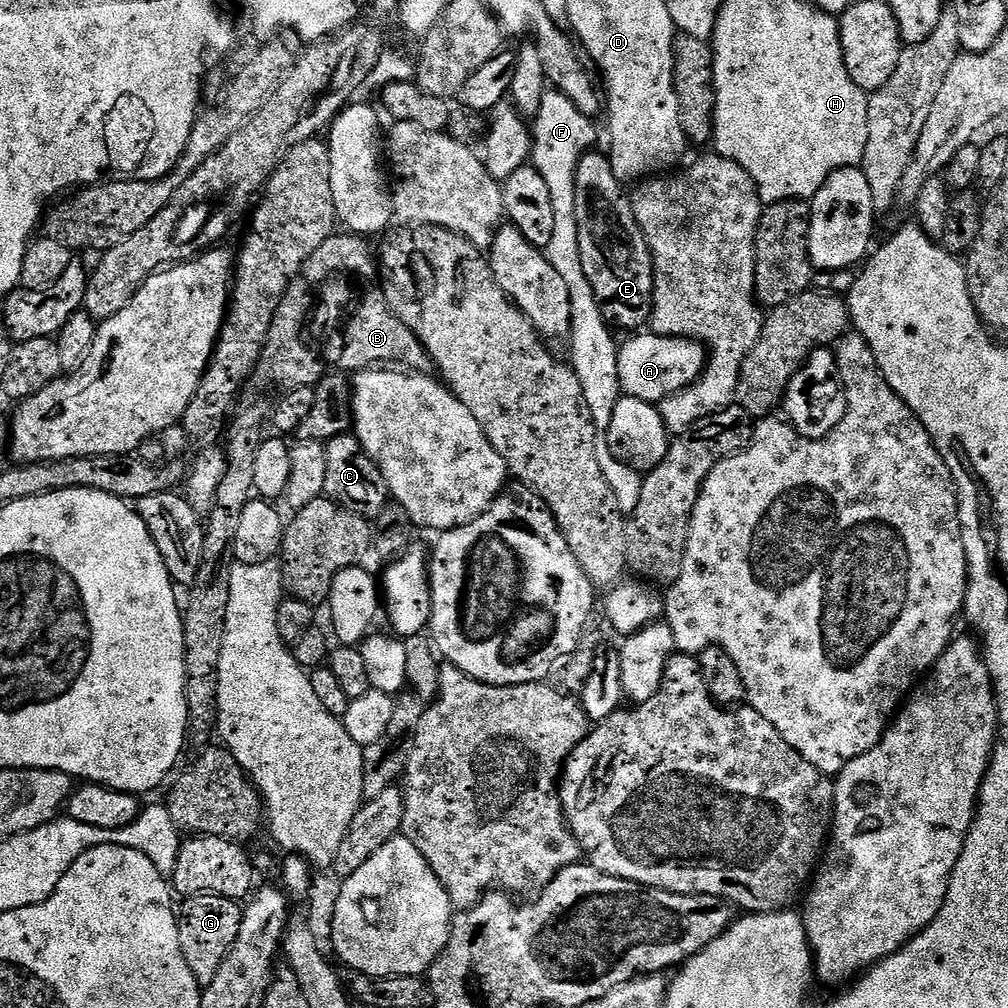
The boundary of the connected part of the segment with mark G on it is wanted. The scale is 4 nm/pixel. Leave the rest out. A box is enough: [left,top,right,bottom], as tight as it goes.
[178,896,245,986]

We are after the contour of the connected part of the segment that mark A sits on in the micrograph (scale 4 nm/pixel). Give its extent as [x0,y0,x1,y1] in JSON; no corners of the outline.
[618,334,706,405]

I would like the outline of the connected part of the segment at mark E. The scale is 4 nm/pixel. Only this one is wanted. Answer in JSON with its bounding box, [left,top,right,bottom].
[576,150,656,330]

